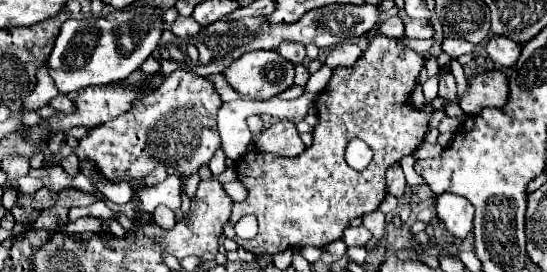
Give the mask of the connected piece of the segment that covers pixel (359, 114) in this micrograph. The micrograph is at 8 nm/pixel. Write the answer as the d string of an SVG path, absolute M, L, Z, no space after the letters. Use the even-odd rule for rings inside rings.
M374 31L374 37L370 39L366 51L358 57L358 61L352 67L336 67L324 91L318 93L314 101L316 117L318 117L318 123L312 131L314 143L306 147L302 155L276 157L272 153L252 151L240 157L240 161L236 161L238 181L246 187L248 197L242 203L234 203L232 217L224 225L224 235L228 239L234 239L240 247L244 247L254 255L264 255L264 253L276 255L290 247L306 247L306 245L320 247L324 243L332 243L342 237L342 231L348 227L348 221L352 217L362 217L366 213L376 211L386 197L384 173L402 157L412 155L424 141L424 135L428 133L428 121L434 113L432 101L426 99L424 105L420 107L412 105L412 93L418 85L418 77L422 69L424 69L424 57L420 53L412 51L402 39L390 39ZM356 137L366 141L374 151L374 157L364 171L354 171L352 167L344 165L344 145ZM248 213L256 215L258 219L258 235L250 241L240 239L234 233L234 223Z

